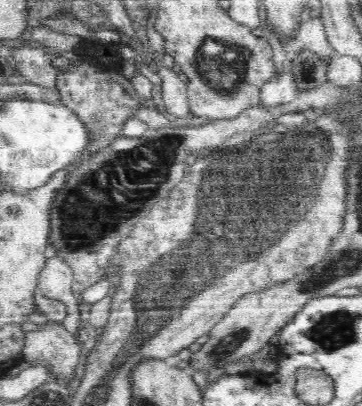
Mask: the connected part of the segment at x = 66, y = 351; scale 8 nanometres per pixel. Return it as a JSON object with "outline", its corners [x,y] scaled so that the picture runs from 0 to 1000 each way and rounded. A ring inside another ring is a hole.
{"outline":[[[130,791],[105,815],[66,820],[64,887],[124,897],[180,946],[204,931],[218,867],[215,842],[171,796]]]}

